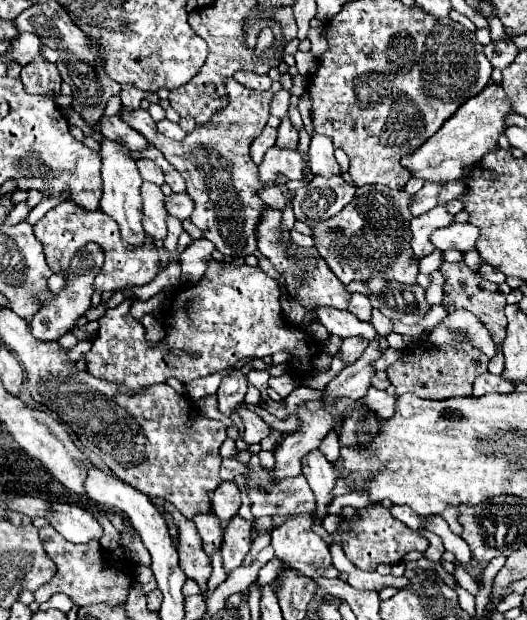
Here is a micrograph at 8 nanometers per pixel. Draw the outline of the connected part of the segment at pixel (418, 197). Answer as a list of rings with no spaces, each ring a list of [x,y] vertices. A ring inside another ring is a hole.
[[[424,182],[424,186],[414,194],[414,202],[410,206],[412,214],[418,216],[418,214],[424,214],[430,208],[438,206],[438,196],[444,186],[446,186],[446,182]]]

